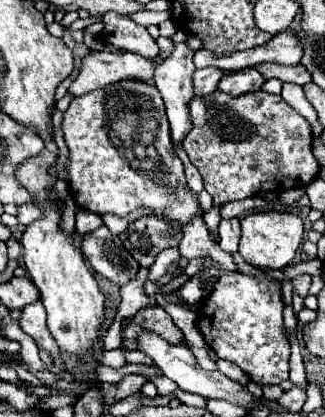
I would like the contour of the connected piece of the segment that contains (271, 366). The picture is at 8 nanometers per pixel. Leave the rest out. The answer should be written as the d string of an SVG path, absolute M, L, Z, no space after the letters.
M226 273L214 285L212 293L200 301L198 305L198 329L204 335L206 343L212 343L212 349L220 359L236 363L254 383L258 385L278 385L280 381L288 379L288 359L290 359L290 343L284 335L284 321L282 321L282 283L278 279L270 279L264 275L250 277L242 273Z

